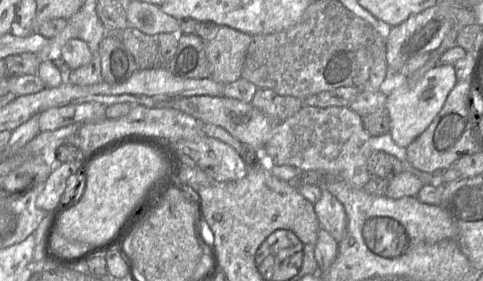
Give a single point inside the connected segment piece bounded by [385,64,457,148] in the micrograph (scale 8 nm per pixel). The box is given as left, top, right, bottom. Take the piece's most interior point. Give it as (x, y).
(411, 107)

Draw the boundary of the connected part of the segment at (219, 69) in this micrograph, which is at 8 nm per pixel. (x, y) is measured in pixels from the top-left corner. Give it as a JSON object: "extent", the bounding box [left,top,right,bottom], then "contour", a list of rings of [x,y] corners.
{"extent":[206,25,252,84],"contour":[[[222,25],[215,36],[206,42],[206,53],[211,66],[211,78],[222,84],[242,76],[243,63],[252,36]]]}

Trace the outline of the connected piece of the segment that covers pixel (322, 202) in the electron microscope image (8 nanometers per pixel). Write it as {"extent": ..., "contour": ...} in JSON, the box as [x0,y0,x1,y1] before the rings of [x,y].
{"extent":[313,189,347,243],"contour":[[[322,189],[320,199],[313,204],[321,228],[338,243],[346,234],[347,215],[343,204],[326,189]]]}

